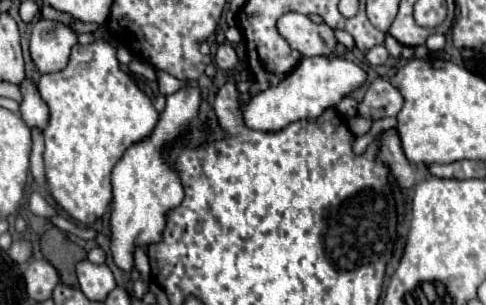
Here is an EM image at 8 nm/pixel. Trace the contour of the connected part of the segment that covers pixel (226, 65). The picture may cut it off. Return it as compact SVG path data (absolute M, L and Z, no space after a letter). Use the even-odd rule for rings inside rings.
M220 44L218 50L216 50L216 66L222 68L222 70L234 70L234 66L238 64L238 56L236 56L236 50L230 46L230 44Z

